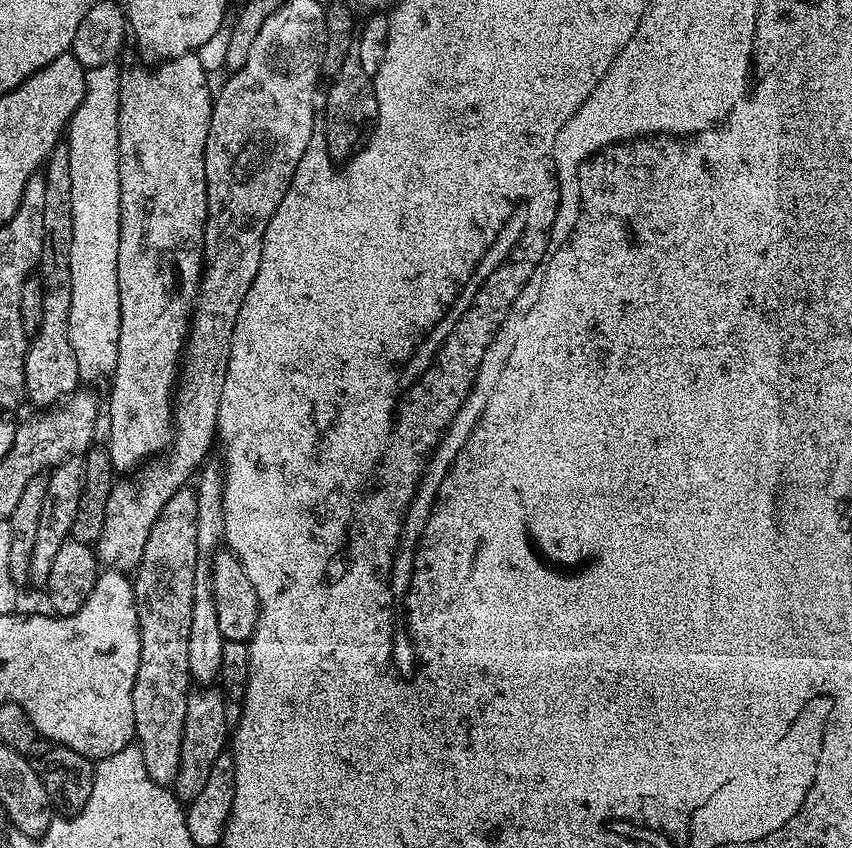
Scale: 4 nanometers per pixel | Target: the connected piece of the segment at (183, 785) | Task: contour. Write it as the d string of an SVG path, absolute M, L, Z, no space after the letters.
M200 686L189 691L186 722L182 730L182 754L174 781L177 800L191 802L194 798L198 798L198 794L202 794L202 786L206 786L206 778L210 778L210 766L214 766L214 758L225 755L226 745L230 740L227 706L229 707L226 697L219 687Z

